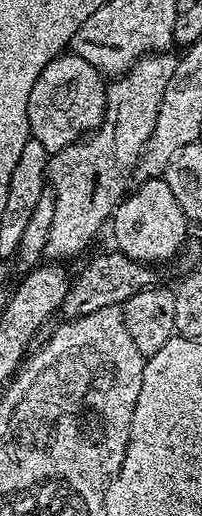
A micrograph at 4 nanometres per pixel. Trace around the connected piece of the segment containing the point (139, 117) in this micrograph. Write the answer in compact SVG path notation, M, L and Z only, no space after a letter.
M164 50L137 59L107 86L101 125L49 156L45 178L56 193L56 209L52 230L48 232L47 260L76 258L97 237L98 230L111 222L114 211L126 198L142 150L146 148L148 137L152 137L152 129L156 129L156 113L160 113L164 89L168 89L168 81L172 81L172 73L176 73L179 56L170 54Z

